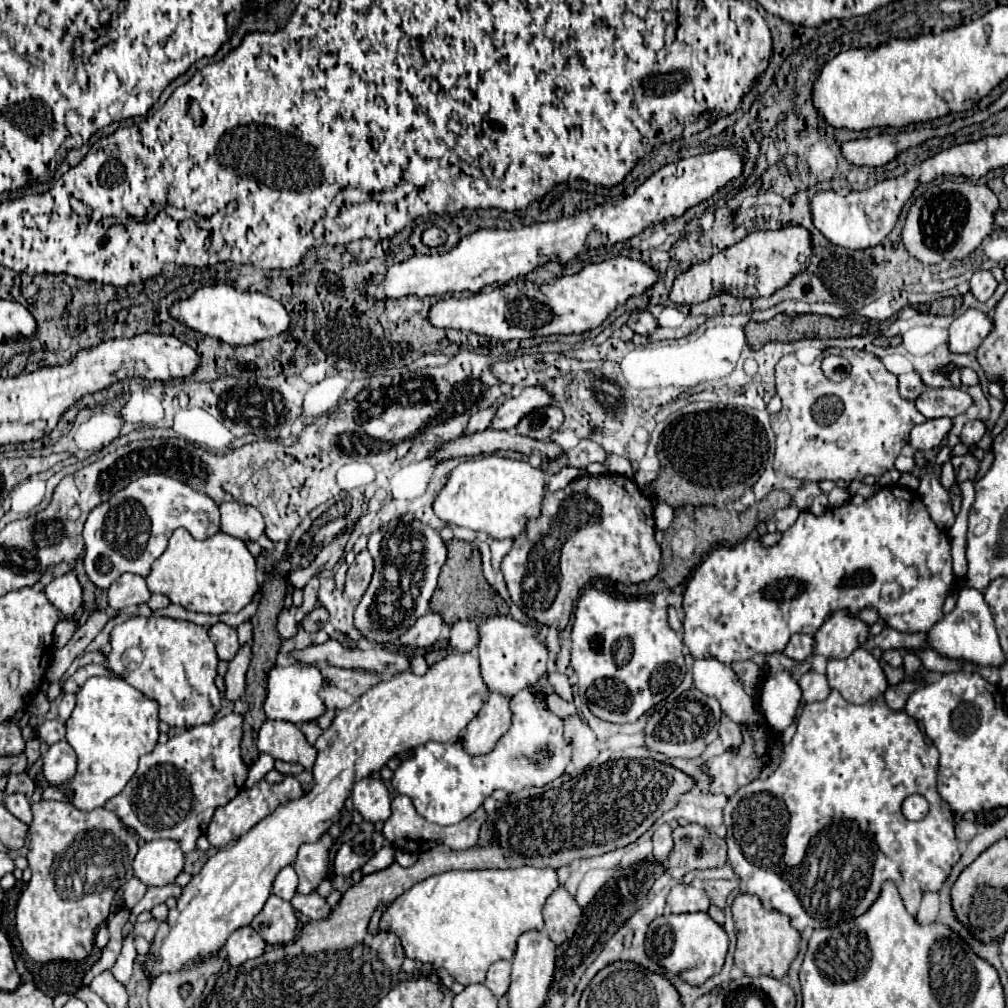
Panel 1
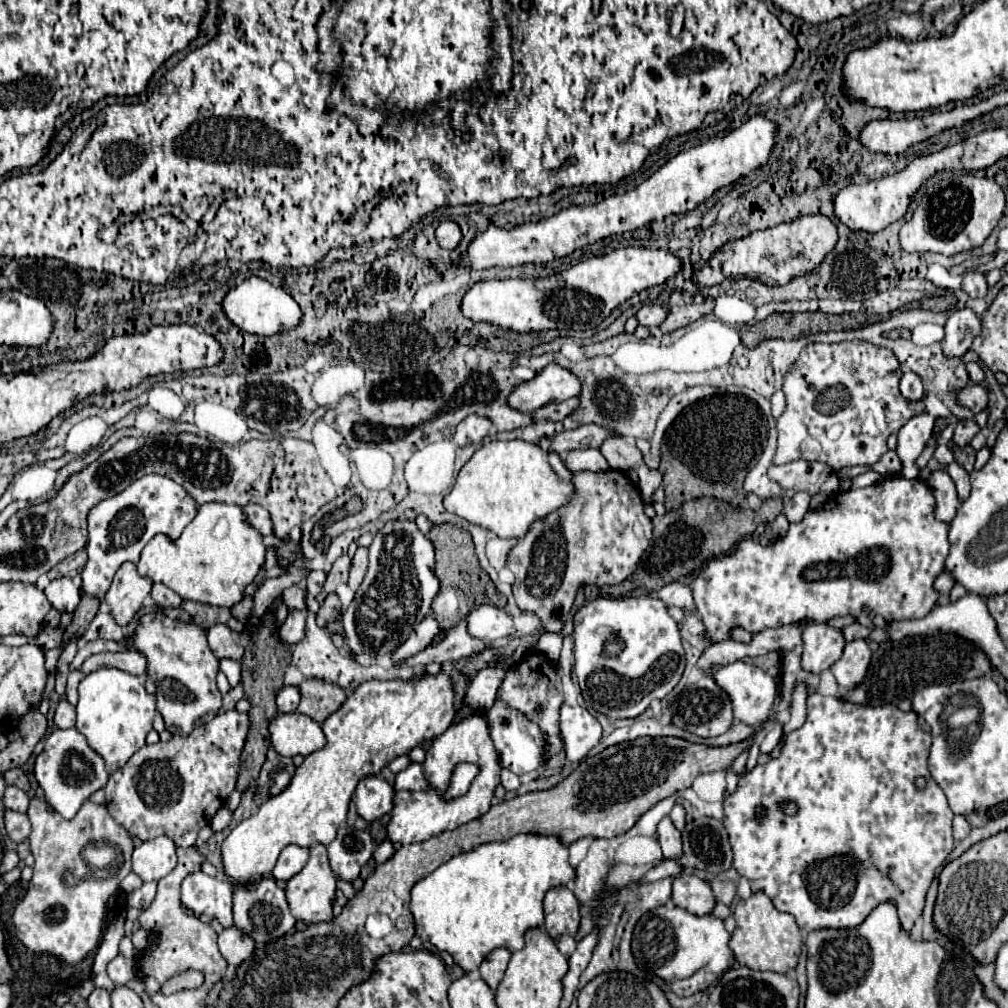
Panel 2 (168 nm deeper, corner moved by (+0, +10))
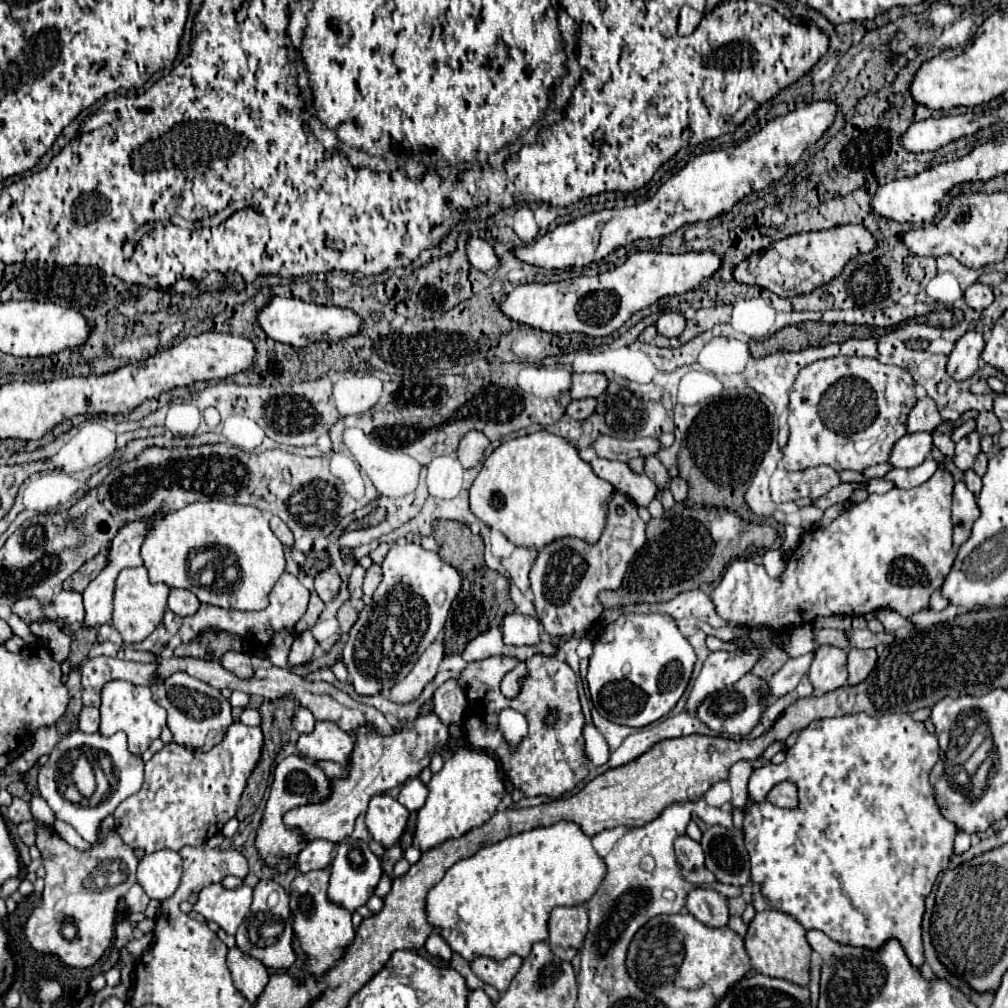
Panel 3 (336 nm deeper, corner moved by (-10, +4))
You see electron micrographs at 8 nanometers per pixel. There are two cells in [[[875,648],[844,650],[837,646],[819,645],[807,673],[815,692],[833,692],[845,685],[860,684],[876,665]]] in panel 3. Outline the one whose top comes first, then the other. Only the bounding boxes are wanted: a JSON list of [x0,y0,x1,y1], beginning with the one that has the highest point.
[[807,645,848,694],[847,648,877,686]]

